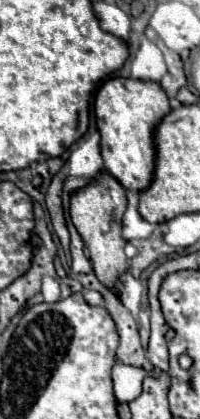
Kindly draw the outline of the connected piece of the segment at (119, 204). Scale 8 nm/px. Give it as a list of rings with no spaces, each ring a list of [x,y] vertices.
[[[109,173],[99,175],[91,185],[83,187],[81,191],[77,191],[71,197],[71,221],[75,225],[75,229],[79,231],[85,247],[89,249],[89,257],[93,261],[93,269],[97,279],[109,287],[111,291],[115,291],[115,295],[119,295],[117,289],[117,279],[129,271],[129,259],[123,253],[125,247],[125,239],[121,237],[121,217],[127,209],[127,197],[125,197],[125,189],[121,187],[121,183],[111,177]]]

